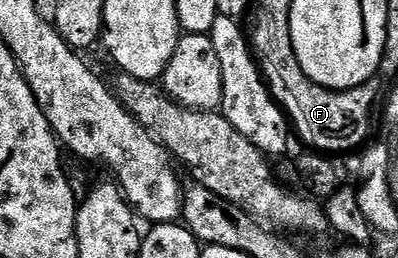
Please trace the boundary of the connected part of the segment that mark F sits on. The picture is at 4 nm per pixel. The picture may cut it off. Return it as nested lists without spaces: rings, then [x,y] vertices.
[[[273,18],[252,19],[251,49],[263,71],[269,93],[277,99],[285,111],[292,129],[301,138],[313,142],[312,149],[353,150],[369,134],[369,113],[377,102],[377,90],[373,84],[353,84],[348,88],[317,86],[304,74],[291,44],[291,18],[285,18],[285,34],[281,26],[273,26]]]

